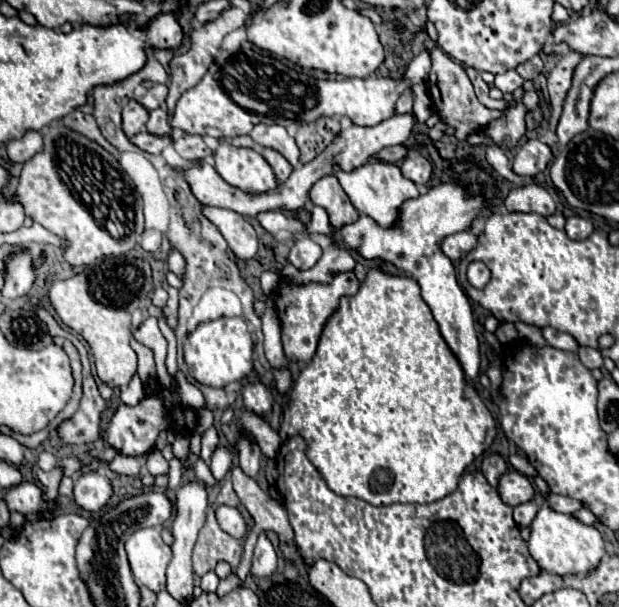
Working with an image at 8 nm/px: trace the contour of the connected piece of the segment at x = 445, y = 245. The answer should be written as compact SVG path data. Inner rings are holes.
M465 230L465 232L457 232L457 234L451 234L451 236L443 238L443 240L439 242L439 248L441 248L441 252L443 252L449 260L455 262L455 260L459 260L463 254L467 254L469 250L473 250L475 244L477 244L477 238L475 238L469 230Z

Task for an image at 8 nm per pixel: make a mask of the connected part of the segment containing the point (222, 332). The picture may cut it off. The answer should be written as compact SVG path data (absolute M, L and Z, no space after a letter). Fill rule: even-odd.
M241 316L217 318L205 324L199 324L183 344L185 362L189 374L205 386L223 388L231 382L243 380L253 370L253 340L247 330L247 322Z

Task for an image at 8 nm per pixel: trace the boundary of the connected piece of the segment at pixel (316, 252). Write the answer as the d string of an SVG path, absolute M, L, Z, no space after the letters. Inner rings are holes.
M305 236L293 244L293 248L289 252L289 262L299 270L307 270L307 268L313 268L317 264L319 256L321 256L319 244L313 238Z

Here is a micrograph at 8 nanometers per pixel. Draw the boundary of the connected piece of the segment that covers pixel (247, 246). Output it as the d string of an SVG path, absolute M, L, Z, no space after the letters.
M203 206L203 216L219 228L219 232L223 234L235 256L249 260L257 254L257 234L245 216L211 206Z

